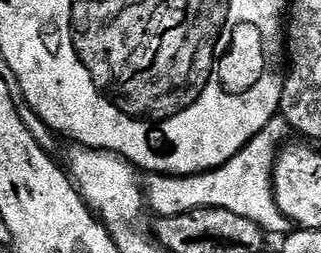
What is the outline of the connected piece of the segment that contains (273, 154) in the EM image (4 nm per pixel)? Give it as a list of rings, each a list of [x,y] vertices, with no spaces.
[[[281,115],[271,119],[240,152],[219,169],[209,173],[189,173],[186,177],[176,177],[164,173],[152,173],[144,181],[144,201],[154,212],[155,218],[168,215],[184,215],[193,209],[216,207],[224,211],[236,211],[244,215],[267,234],[291,232],[290,220],[280,211],[274,199],[274,162],[287,140],[288,126]]]

